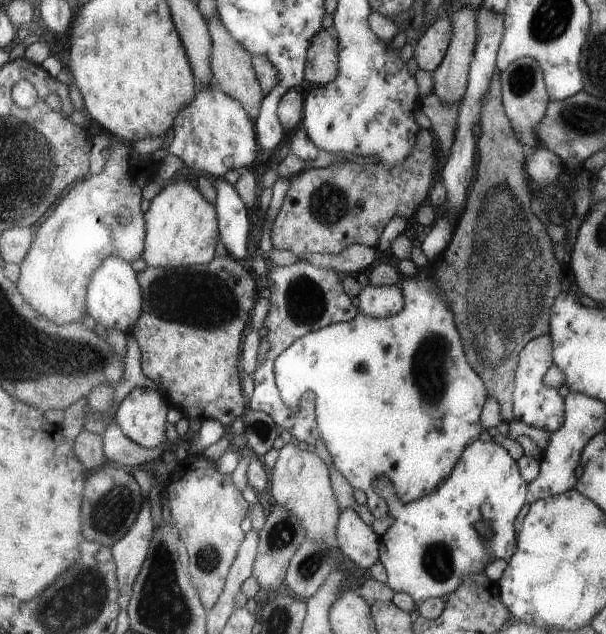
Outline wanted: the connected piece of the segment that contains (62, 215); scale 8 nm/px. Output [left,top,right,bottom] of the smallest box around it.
[17,137,159,324]

